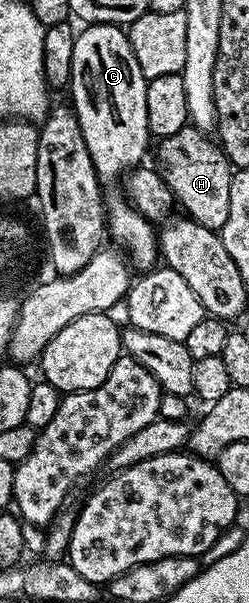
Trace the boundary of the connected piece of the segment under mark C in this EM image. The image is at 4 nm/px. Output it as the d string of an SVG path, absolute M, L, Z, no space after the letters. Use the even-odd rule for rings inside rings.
M109 23L88 24L81 30L76 34L75 48L72 50L68 86L72 99L71 108L78 119L82 137L97 174L100 180L107 182L136 168L144 160L142 158L147 151L147 145L151 142L147 125L148 80L143 77L139 61L131 49L128 32L122 26Z

